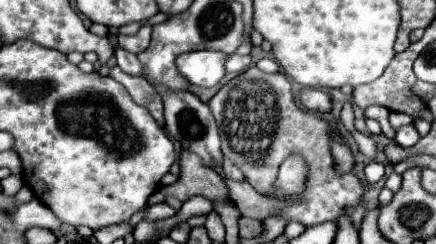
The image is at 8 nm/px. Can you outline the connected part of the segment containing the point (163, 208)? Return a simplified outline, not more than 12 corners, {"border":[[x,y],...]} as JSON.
{"border":[[167,203],[149,205],[144,220],[154,222],[170,218],[176,210]]}

